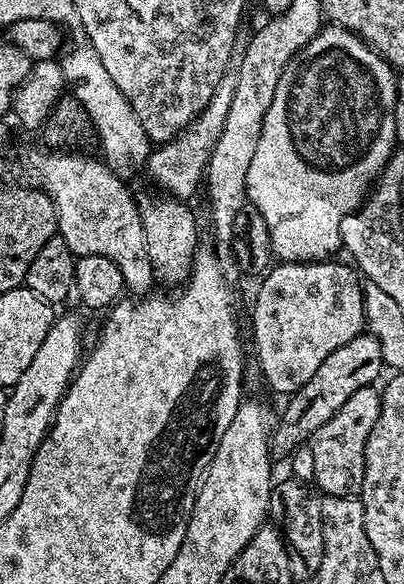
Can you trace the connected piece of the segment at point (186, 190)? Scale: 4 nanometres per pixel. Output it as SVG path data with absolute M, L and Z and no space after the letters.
M227 71L223 79L215 87L207 107L188 125L178 137L172 137L170 141L158 144L150 152L147 162L147 170L153 176L153 181L168 196L178 199L189 199L193 192L198 192L205 176L205 169L209 166L209 156L223 131L223 119L227 119L227 111L231 111L231 99L235 96L235 83L237 74Z

